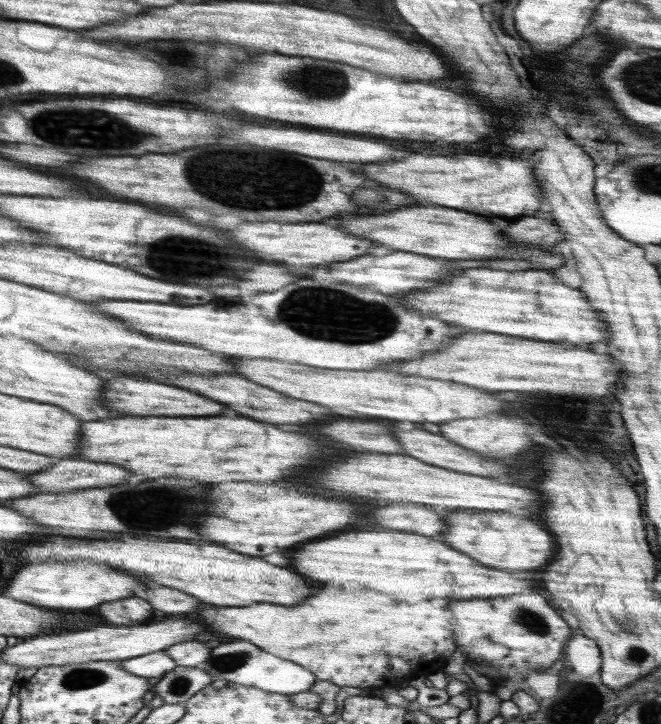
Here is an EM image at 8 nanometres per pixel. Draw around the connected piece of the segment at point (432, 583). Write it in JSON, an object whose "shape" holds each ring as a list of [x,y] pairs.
{"shape":[[[394,530],[348,532],[336,538],[306,544],[294,556],[296,572],[334,586],[356,582],[364,588],[374,588],[392,594],[404,602],[420,602],[428,598],[490,598],[510,596],[534,588],[528,578],[518,578],[514,572],[498,570],[476,562],[474,558],[436,542],[422,534],[404,534]]]}

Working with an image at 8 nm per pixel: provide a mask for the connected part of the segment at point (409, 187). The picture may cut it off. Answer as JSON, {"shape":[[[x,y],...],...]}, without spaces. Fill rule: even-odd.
{"shape":[[[412,154],[408,158],[402,158],[400,162],[380,162],[380,164],[360,164],[360,172],[366,176],[388,184],[392,188],[404,190],[406,194],[414,196],[420,204],[438,204],[448,208],[460,208],[476,214],[500,214],[500,216],[526,216],[526,208],[530,206],[530,214],[538,210],[542,200],[542,190],[536,184],[536,176],[532,172],[532,166],[528,160],[518,156],[500,156],[498,158],[486,158],[476,154],[456,154],[456,156],[424,156],[424,154]]]}

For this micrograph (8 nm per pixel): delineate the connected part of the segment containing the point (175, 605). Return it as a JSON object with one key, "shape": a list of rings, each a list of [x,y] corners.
{"shape":[[[160,586],[160,588],[148,588],[144,590],[144,600],[148,600],[154,610],[158,612],[164,612],[164,614],[182,614],[182,612],[192,612],[196,610],[202,602],[198,598],[192,598],[190,594],[186,592],[180,592],[180,590],[174,590],[174,588],[166,588],[166,586]]]}

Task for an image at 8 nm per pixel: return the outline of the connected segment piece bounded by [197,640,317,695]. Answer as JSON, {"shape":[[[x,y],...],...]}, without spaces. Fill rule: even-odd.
{"shape":[[[246,640],[226,642],[226,644],[220,644],[218,648],[216,648],[216,644],[212,644],[210,656],[197,667],[210,673],[215,679],[222,678],[222,680],[246,686],[256,686],[256,688],[268,692],[285,695],[310,691],[310,686],[317,680],[316,675],[300,664],[274,654],[268,654],[268,652],[260,650],[258,646],[246,642]],[[254,648],[256,648],[256,652],[254,652]]]}

